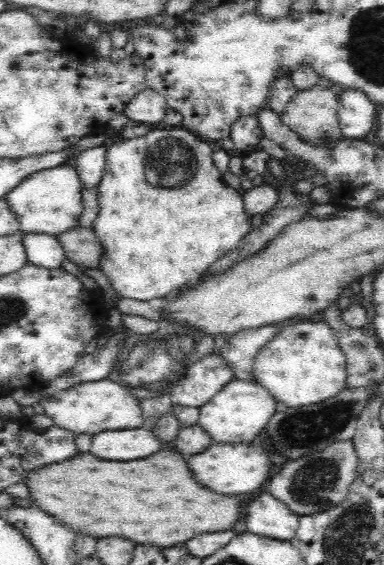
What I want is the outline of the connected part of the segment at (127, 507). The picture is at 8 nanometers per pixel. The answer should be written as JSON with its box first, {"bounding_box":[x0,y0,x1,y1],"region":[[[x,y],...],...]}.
{"bounding_box":[21,451,241,548],"region":[[[159,451],[147,459],[137,459],[129,463],[105,463],[95,455],[77,455],[73,459],[51,463],[49,467],[39,467],[21,475],[21,481],[29,487],[28,495],[35,507],[41,507],[47,515],[59,519],[65,527],[75,533],[91,535],[91,537],[123,537],[136,544],[153,544],[162,548],[173,547],[191,539],[193,535],[205,531],[225,531],[231,529],[241,517],[241,501],[237,497],[217,495],[205,487],[201,487],[191,471],[185,465],[185,459],[175,451]]]}

